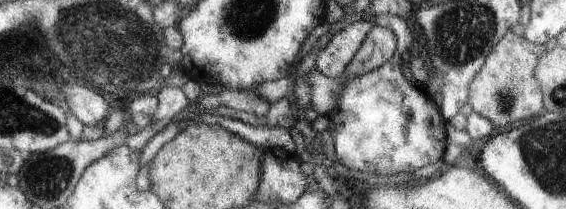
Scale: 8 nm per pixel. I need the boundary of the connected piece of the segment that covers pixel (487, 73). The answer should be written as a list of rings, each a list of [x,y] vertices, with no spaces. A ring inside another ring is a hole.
[[[509,30],[490,48],[479,71],[468,85],[466,103],[472,111],[487,118],[496,130],[524,123],[541,111],[541,90],[533,72],[539,58],[546,52],[545,44],[534,44]]]

